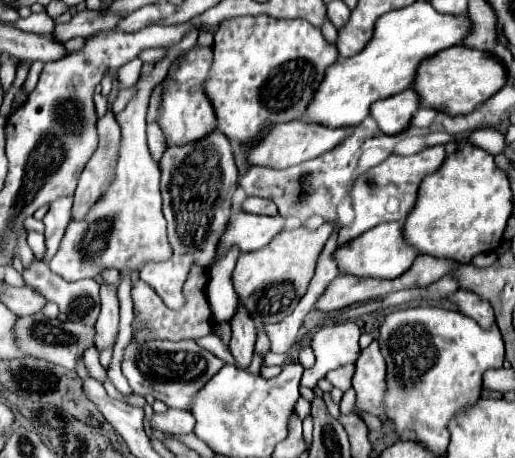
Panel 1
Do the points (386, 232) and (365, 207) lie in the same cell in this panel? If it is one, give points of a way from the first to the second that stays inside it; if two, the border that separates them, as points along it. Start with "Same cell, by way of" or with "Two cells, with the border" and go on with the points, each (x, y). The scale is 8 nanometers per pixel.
Two cells, with the border (340, 246), (350, 243), (353, 239), (357, 239), (357, 237), (366, 233), (369, 229), (373, 229), (373, 227), (381, 223), (404, 221)

